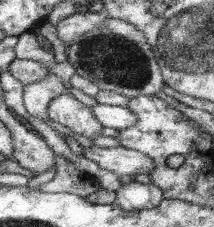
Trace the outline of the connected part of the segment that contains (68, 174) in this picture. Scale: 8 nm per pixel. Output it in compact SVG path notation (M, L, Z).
M55 154L55 160L57 160L55 176L40 185L39 189L51 194L71 193L87 198L102 187L96 176L77 169L65 157Z

